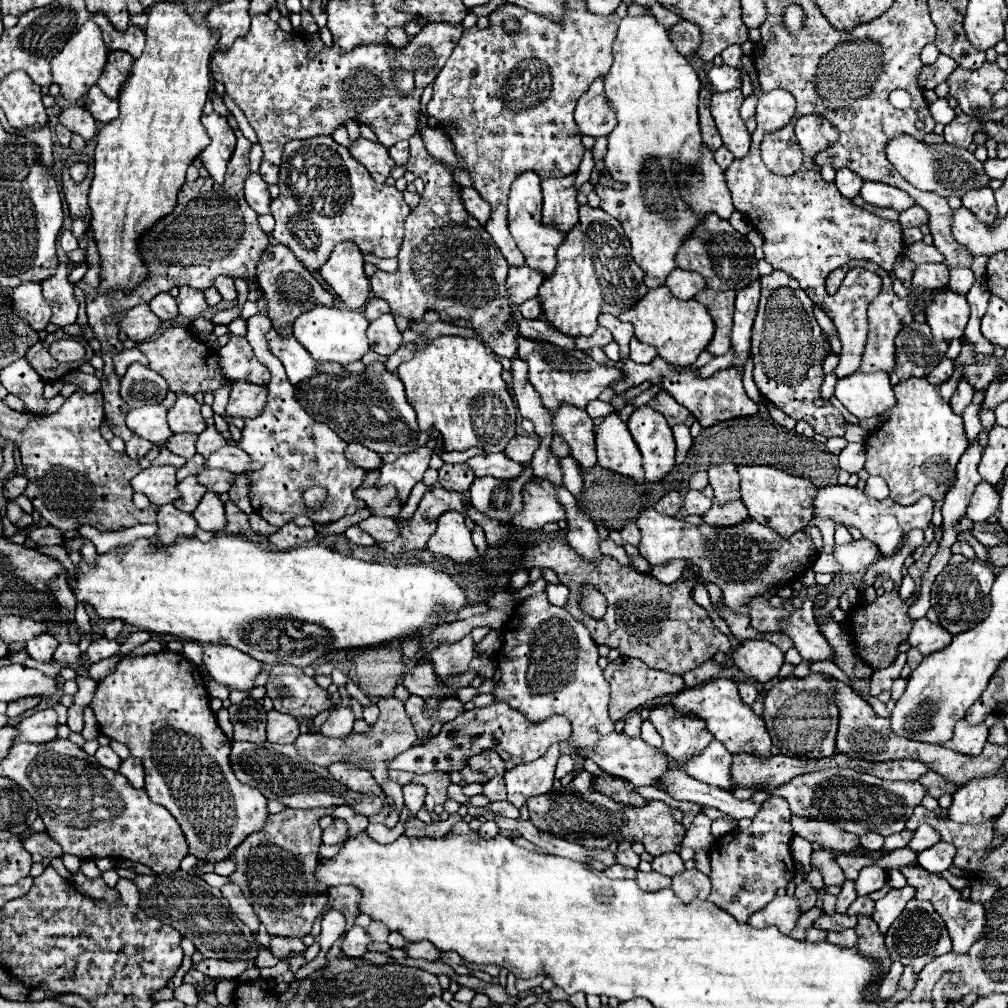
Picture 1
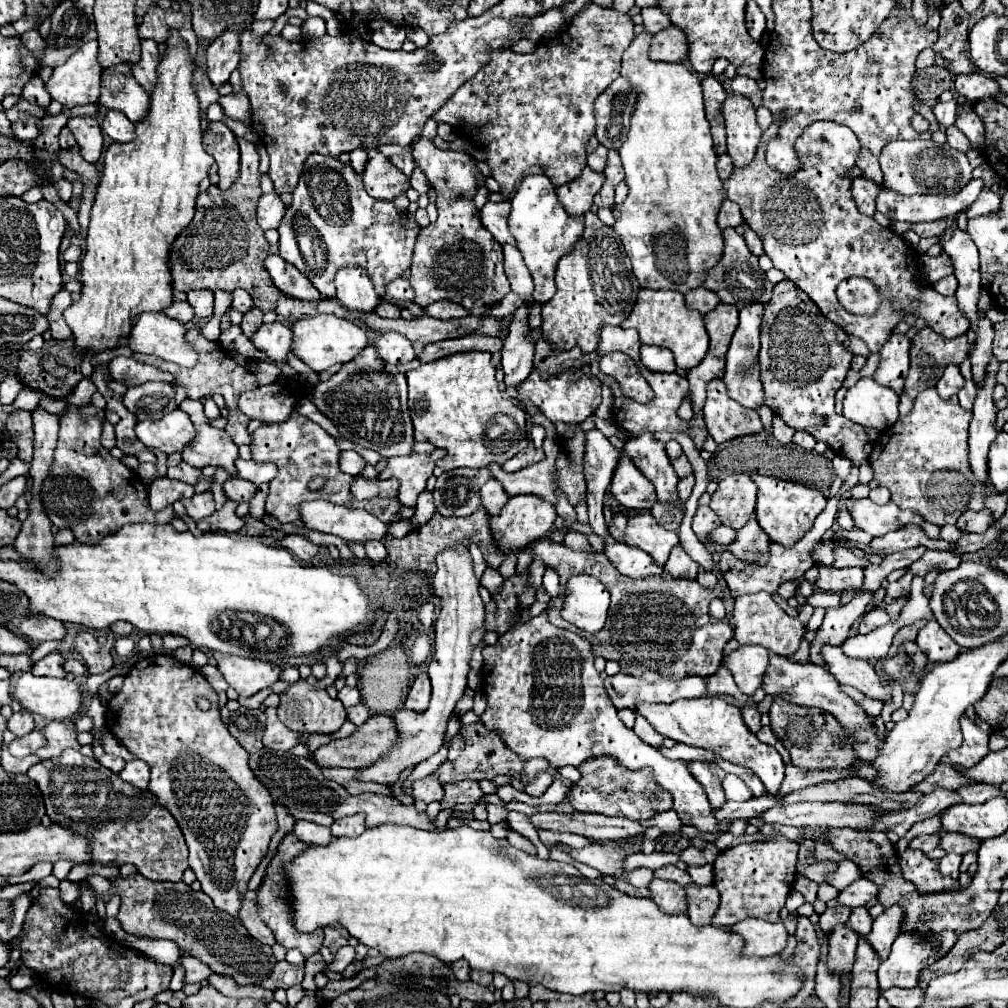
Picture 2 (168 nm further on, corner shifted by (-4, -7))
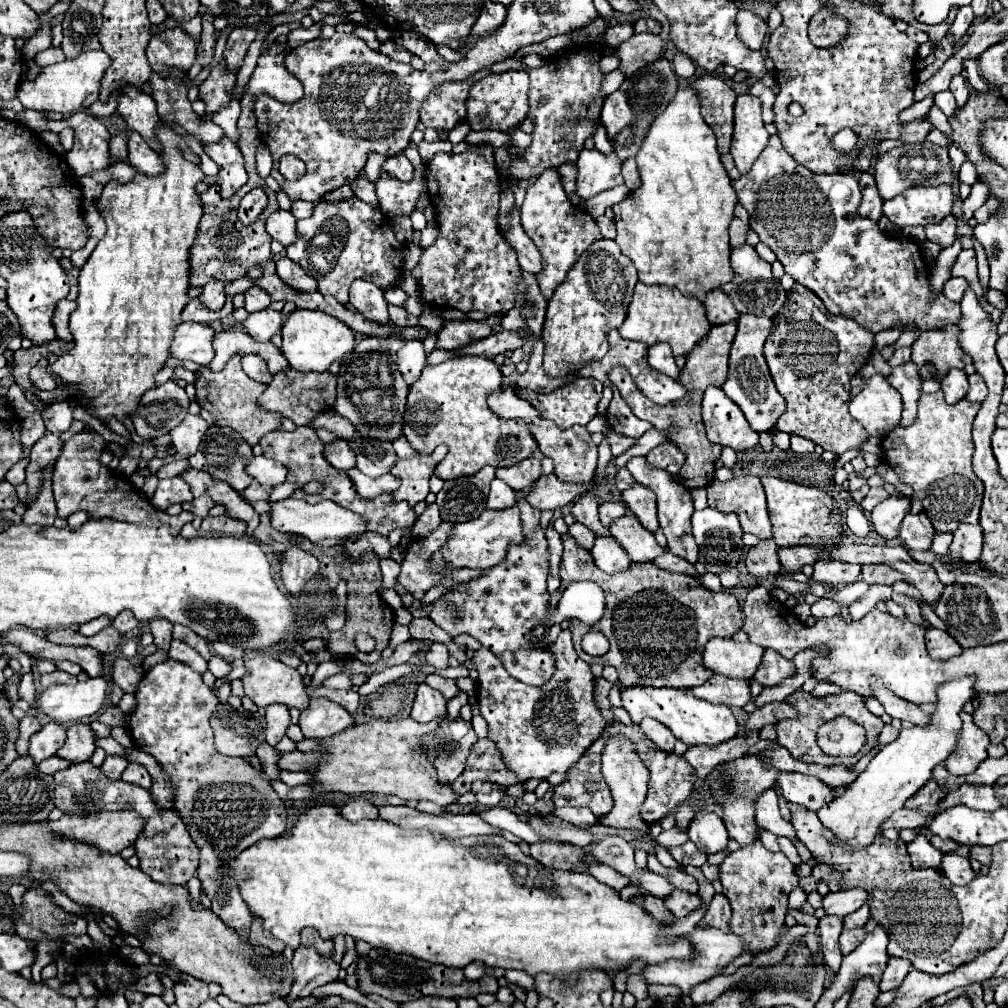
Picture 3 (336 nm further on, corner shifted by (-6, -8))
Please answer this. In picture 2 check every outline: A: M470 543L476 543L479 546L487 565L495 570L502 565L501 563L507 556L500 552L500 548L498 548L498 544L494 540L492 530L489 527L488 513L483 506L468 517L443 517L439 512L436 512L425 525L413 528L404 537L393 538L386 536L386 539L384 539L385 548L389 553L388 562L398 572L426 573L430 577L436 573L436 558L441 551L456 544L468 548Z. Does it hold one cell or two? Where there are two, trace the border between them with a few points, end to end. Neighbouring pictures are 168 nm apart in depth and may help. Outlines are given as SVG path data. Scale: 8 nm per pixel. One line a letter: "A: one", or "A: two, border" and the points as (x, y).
A: one

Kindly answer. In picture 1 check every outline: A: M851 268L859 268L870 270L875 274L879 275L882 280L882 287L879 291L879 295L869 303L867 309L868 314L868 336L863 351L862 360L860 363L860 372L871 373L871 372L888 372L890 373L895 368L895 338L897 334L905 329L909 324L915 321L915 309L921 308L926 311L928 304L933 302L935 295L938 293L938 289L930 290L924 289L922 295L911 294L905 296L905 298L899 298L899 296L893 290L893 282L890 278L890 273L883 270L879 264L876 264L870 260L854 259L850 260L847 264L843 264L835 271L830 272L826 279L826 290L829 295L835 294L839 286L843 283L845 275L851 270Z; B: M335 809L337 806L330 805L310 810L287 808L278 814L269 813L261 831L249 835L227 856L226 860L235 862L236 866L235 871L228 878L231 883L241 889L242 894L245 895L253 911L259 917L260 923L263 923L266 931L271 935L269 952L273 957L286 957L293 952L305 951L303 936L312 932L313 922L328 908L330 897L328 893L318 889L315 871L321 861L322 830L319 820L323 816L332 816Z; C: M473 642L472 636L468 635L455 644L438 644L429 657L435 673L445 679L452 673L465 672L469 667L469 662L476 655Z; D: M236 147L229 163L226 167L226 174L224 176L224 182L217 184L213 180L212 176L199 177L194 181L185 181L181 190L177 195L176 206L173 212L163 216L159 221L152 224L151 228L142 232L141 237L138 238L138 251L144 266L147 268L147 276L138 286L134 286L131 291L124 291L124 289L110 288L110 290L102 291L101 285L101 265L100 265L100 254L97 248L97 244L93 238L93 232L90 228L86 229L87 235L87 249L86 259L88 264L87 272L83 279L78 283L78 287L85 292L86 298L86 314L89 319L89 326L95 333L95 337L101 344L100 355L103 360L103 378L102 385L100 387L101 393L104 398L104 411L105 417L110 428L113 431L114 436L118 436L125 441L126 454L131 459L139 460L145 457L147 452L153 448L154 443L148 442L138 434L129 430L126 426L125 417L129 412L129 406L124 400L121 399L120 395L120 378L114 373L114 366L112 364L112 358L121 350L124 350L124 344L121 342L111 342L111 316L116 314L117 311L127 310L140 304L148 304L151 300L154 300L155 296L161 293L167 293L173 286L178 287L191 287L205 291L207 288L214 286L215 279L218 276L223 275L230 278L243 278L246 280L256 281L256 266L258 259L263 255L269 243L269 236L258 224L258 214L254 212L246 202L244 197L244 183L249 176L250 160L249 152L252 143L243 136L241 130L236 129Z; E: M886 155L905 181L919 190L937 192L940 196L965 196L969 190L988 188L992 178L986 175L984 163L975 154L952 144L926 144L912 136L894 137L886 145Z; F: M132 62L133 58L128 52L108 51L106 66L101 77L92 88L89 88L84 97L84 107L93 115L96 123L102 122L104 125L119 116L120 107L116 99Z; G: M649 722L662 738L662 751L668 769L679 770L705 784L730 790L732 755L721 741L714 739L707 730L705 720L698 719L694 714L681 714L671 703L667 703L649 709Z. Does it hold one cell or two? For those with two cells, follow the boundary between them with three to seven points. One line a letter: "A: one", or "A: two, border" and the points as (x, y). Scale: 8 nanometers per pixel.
A: one
B: two, border (271, 935), (296, 936), (301, 939)
C: one
D: one
E: one
F: two, border (97, 83), (107, 95), (115, 99)
G: two, border (713, 738), (696, 754), (682, 761), (667, 754), (665, 756)

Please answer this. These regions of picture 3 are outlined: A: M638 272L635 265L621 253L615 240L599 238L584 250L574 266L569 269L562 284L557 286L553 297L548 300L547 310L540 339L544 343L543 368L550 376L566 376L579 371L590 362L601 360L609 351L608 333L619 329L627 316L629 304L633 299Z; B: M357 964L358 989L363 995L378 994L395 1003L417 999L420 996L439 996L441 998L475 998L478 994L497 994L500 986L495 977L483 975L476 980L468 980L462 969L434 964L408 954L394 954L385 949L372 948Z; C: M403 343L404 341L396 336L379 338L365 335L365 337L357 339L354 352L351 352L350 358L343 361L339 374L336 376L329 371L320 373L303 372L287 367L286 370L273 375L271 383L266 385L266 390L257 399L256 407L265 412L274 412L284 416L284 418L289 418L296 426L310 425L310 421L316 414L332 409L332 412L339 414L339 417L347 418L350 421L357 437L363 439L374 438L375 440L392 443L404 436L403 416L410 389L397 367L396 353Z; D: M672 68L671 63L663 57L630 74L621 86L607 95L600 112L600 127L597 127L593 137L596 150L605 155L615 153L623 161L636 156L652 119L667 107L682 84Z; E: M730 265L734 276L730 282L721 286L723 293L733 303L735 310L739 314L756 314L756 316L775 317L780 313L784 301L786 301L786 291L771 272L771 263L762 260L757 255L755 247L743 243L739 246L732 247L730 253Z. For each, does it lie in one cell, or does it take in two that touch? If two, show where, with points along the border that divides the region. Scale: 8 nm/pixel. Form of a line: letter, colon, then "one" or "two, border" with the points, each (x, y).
A: one
B: one
C: two, border (336, 376), (335, 399), (331, 405), (332, 408)
D: two, border (600, 125), (603, 126), (606, 138), (614, 152)
E: one

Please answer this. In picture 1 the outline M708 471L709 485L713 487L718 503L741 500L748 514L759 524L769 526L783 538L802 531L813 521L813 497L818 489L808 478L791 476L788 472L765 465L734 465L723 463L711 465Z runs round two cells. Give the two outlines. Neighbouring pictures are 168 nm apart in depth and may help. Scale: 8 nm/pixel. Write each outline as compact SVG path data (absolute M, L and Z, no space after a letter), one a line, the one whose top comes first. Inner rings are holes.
M731 463L711 465L707 471L709 485L713 487L714 499L718 503L740 499L740 476L736 465Z
M736 465L740 476L740 500L748 514L759 524L769 526L783 538L802 531L813 521L813 497L818 489L808 478L791 476L788 472L765 465Z

